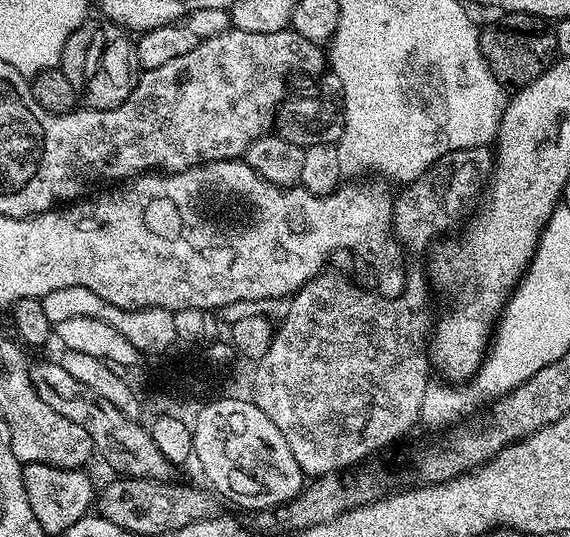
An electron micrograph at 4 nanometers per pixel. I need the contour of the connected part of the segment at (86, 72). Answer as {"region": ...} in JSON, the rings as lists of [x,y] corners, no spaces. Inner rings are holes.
{"region":[[[104,18],[94,20],[78,26],[78,30],[66,38],[58,67],[66,74],[70,86],[74,86],[77,101],[83,107],[110,110],[122,106],[122,102],[130,98],[142,69],[133,37],[119,24]]]}

